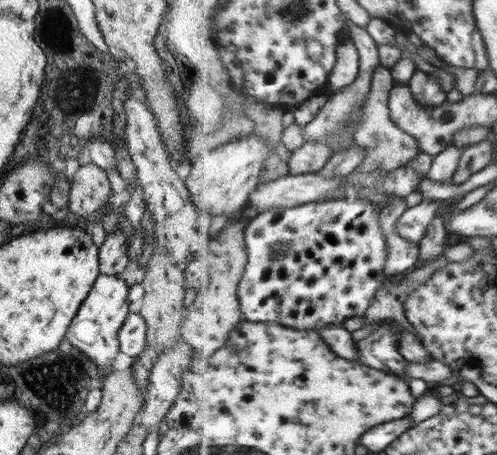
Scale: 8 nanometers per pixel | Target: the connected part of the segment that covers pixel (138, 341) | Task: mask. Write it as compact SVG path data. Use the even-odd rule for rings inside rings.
M129 311L117 331L119 351L136 357L146 345L146 325L137 311Z

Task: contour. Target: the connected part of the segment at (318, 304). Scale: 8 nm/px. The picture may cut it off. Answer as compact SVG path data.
M347 197L253 214L246 228L248 263L238 290L244 321L278 323L299 330L319 331L322 328L331 328L332 326L342 327L349 318L362 317L365 319L366 312L369 310L371 303L374 302L378 290L383 287L383 283L388 278L385 271L388 257L387 249L388 246L384 230L382 229L382 222L379 222L378 208L370 200Z

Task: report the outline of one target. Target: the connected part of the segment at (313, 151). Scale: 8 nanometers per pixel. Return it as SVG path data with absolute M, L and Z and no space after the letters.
M306 142L301 148L292 152L289 161L290 175L299 176L307 173L317 173L334 155L331 143Z

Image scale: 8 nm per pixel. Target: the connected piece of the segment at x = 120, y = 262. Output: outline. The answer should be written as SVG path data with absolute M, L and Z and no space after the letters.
M116 228L98 246L98 272L104 275L123 274L123 269L128 262L127 238L121 228Z

